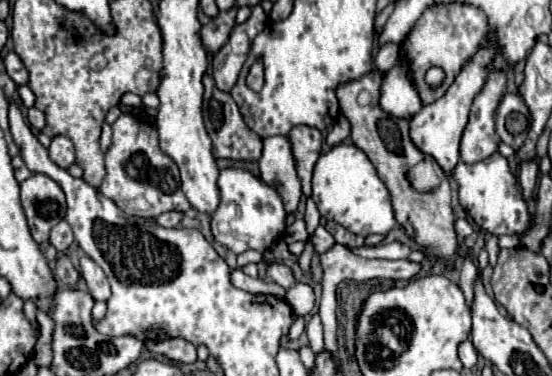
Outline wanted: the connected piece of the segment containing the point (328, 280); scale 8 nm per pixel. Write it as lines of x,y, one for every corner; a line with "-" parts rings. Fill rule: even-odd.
333,246
331,250
327,250
325,254
319,256
321,258
321,266
323,266
323,296
321,296
321,304
319,304
319,314
323,320
323,328
325,328
325,346
327,350
335,356
337,354
337,318
335,318
335,310
337,310
337,300
335,300
335,290
339,286
339,282
343,280
357,280
357,282
365,282
371,278
391,278
391,280
411,280
419,274
421,266
417,262
411,260
367,260
361,256
355,256
351,250
347,250
345,246

